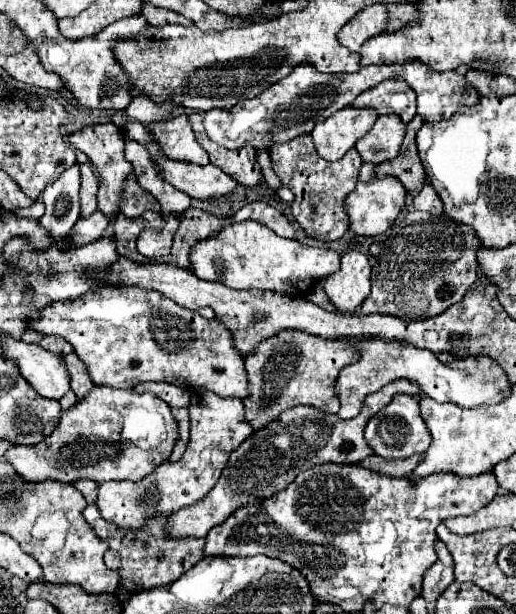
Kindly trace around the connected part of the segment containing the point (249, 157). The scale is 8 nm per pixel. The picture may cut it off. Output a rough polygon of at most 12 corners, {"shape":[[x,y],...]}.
{"shape":[[189,114],[199,146],[211,164],[243,186],[261,182],[255,148],[231,152],[215,144],[203,128],[203,116]]}

